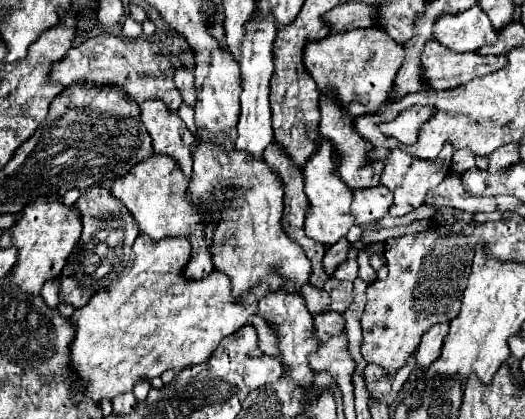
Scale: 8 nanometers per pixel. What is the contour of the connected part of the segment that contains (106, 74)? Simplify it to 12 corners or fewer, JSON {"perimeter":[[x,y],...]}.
{"perimeter":[[106,31],[52,65],[62,85],[114,85],[178,113],[174,67],[148,39]]}

